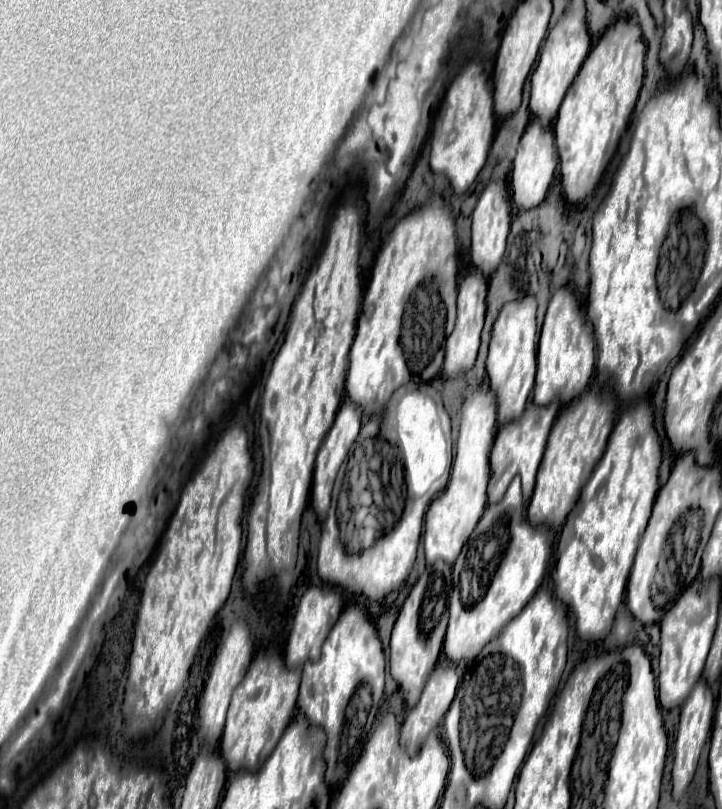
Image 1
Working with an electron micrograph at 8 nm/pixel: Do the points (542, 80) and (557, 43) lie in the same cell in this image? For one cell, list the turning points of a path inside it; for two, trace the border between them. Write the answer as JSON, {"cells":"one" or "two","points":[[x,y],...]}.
{"cells":"one","points":[[546,55]]}

